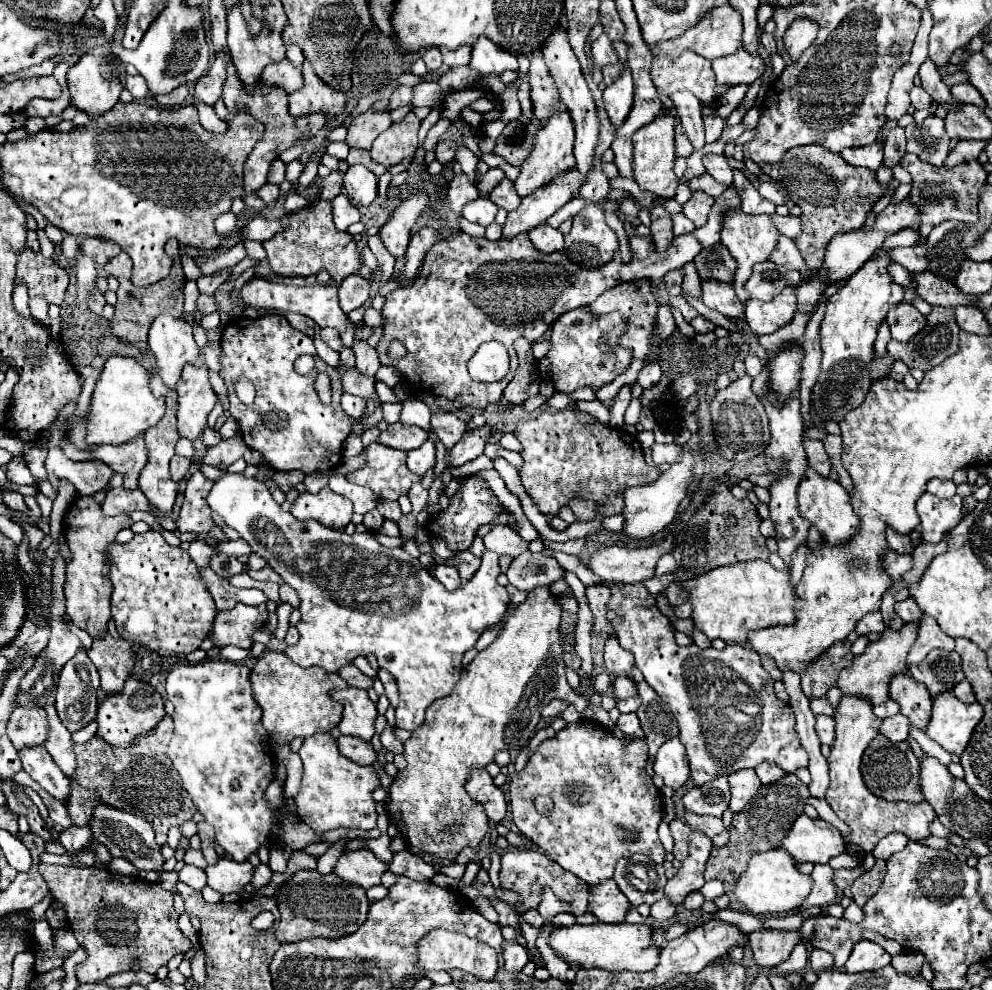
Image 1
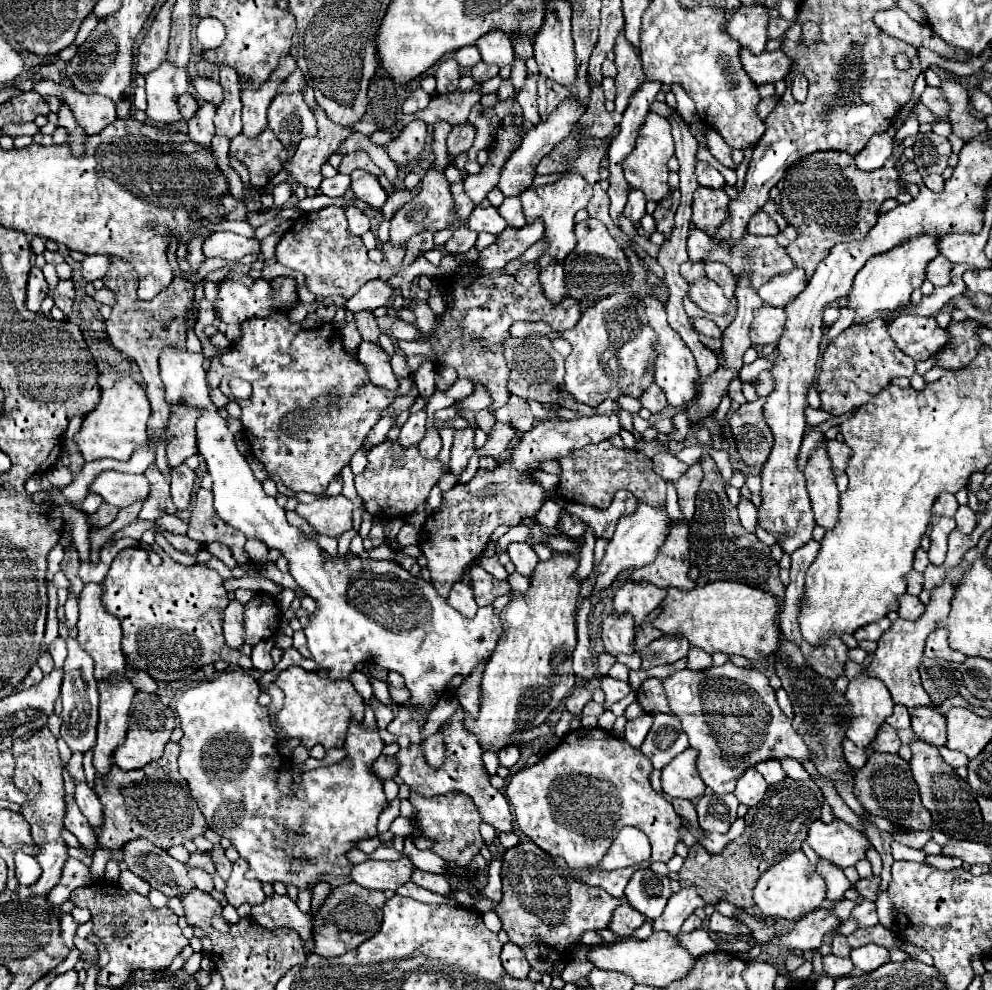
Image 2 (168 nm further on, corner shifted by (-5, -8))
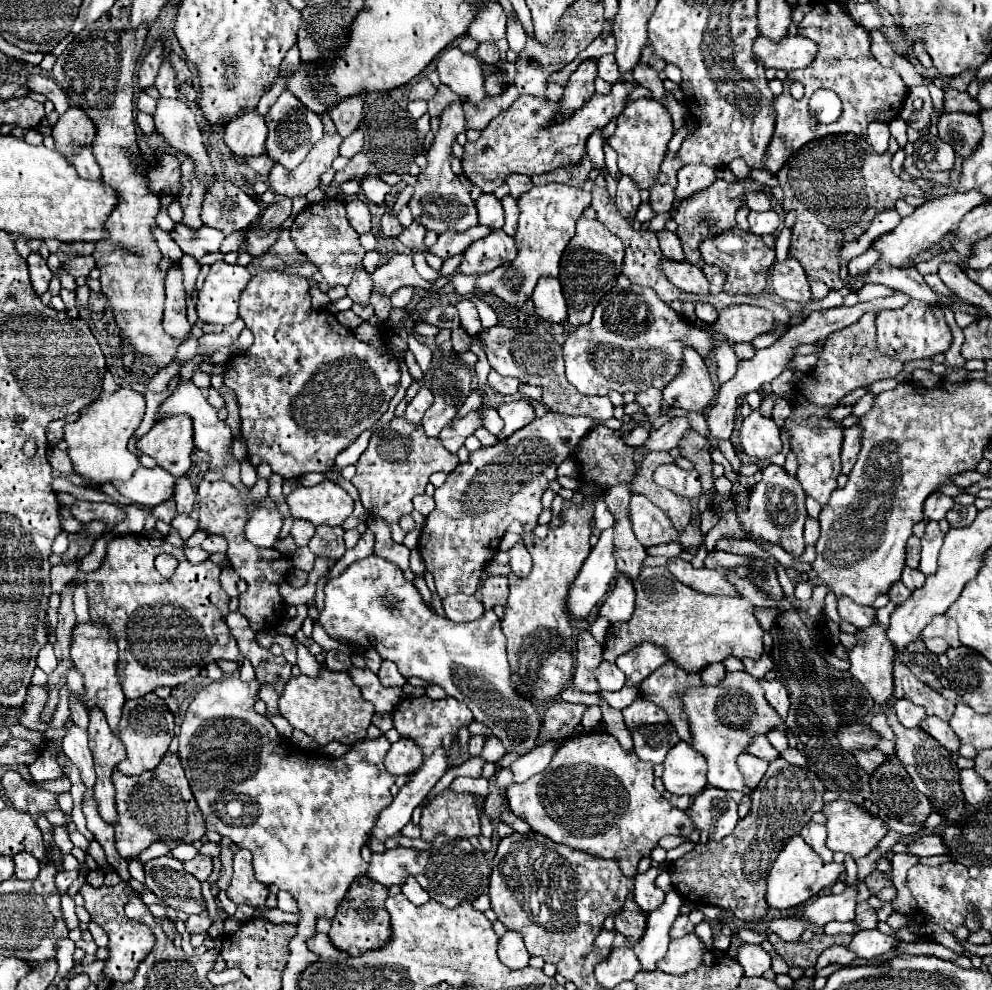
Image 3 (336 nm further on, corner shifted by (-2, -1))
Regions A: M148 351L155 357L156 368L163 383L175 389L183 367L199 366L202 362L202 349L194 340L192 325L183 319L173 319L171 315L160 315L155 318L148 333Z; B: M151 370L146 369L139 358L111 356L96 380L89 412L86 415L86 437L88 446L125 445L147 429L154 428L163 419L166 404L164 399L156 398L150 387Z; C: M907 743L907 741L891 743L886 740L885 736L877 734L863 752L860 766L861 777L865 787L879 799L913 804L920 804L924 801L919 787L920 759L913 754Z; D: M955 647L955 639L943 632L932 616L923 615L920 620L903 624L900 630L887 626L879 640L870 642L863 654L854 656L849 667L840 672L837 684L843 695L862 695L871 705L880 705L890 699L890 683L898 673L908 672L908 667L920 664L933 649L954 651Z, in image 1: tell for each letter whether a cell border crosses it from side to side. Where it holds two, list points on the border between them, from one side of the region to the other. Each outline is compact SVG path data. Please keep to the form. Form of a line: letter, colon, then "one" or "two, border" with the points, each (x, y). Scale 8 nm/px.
A: one
B: one
C: one
D: two, border (920, 620), (917, 637), (906, 656), (905, 660), (908, 666)

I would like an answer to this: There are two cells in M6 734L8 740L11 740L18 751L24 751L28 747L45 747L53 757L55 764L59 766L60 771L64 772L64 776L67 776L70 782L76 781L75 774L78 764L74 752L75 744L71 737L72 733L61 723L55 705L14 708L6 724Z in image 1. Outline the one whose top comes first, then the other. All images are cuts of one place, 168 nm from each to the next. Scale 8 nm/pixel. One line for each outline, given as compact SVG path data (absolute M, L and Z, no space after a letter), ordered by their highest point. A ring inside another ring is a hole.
M47 705L44 710L47 714L50 732L48 732L46 744L43 747L51 754L60 771L64 772L64 776L67 776L70 782L74 782L78 764L72 733L61 723L55 705Z
M16 707L6 724L6 734L16 750L42 747L50 732L44 707Z

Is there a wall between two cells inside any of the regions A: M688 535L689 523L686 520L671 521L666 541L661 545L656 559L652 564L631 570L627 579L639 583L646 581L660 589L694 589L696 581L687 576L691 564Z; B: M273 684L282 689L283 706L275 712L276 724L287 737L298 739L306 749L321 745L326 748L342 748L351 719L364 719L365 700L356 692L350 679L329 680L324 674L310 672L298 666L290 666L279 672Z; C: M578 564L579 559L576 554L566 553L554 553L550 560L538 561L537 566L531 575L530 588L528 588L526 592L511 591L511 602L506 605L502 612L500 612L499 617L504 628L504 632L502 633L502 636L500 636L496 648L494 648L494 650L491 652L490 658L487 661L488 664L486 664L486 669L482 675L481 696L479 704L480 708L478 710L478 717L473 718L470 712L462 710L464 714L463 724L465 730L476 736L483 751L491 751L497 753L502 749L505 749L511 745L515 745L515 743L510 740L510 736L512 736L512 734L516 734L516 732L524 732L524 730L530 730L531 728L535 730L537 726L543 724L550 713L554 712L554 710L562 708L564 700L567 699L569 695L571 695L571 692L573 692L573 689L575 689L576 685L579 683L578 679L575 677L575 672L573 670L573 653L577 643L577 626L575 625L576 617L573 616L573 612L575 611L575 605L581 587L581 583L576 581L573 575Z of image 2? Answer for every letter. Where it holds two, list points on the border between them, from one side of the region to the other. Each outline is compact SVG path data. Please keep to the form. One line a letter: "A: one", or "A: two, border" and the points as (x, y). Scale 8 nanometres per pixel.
A: one
B: one
C: one

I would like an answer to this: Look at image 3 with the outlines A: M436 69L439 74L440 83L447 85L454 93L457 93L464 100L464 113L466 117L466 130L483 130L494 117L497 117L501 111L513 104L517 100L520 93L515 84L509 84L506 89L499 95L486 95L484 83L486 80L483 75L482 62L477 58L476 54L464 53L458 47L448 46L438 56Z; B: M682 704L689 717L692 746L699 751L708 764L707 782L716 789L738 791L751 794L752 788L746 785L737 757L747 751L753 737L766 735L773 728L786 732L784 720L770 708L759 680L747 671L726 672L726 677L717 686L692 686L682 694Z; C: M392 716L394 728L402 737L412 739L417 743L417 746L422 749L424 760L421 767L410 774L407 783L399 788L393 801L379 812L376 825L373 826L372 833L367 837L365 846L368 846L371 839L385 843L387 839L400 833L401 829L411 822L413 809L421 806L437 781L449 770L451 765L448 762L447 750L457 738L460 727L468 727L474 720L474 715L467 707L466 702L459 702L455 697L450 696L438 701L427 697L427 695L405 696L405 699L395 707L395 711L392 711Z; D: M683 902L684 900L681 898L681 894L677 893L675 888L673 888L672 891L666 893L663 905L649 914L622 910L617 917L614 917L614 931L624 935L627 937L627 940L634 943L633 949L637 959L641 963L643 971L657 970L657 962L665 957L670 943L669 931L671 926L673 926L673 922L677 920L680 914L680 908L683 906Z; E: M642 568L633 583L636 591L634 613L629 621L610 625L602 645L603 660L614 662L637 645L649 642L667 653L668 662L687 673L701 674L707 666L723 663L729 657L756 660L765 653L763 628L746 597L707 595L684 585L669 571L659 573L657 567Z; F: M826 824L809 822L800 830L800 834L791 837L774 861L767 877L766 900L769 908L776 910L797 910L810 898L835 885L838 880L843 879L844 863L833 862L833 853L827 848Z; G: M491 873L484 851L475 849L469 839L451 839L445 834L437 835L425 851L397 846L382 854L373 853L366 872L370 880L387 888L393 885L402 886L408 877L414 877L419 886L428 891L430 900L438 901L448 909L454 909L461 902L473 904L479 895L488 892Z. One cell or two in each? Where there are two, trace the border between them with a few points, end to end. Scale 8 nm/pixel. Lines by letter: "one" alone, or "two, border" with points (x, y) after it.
A: two, border (486, 95), (478, 103), (464, 102)
B: one
C: two, border (446, 751), (442, 747), (438, 747), (429, 756), (424, 758)
D: two, border (646, 914), (644, 931), (634, 944)
E: one
F: two, border (800, 834), (824, 861), (832, 862)
G: one

